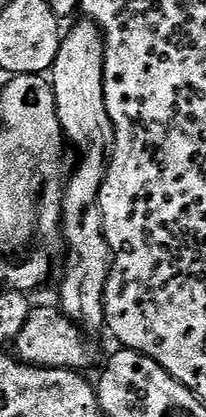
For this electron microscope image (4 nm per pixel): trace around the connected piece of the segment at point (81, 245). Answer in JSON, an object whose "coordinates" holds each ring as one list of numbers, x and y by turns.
{"coordinates":[[80,20,69,34,67,31,61,37,58,56,50,71,50,81,64,137,71,145,73,142,77,152,80,153,80,163,77,164,76,171,69,176,68,182,66,178,66,185,62,190,62,239,64,238,65,244,68,245,68,271,65,272,64,283,60,286,58,306,71,322,75,322,85,334,92,336,95,335,95,330,105,329,104,293,106,280,112,271,113,253,104,235,100,211,100,189,104,183,104,173,108,170,112,144,116,141,114,124,110,120,110,112,106,112,104,99,104,34,95,22]]}

